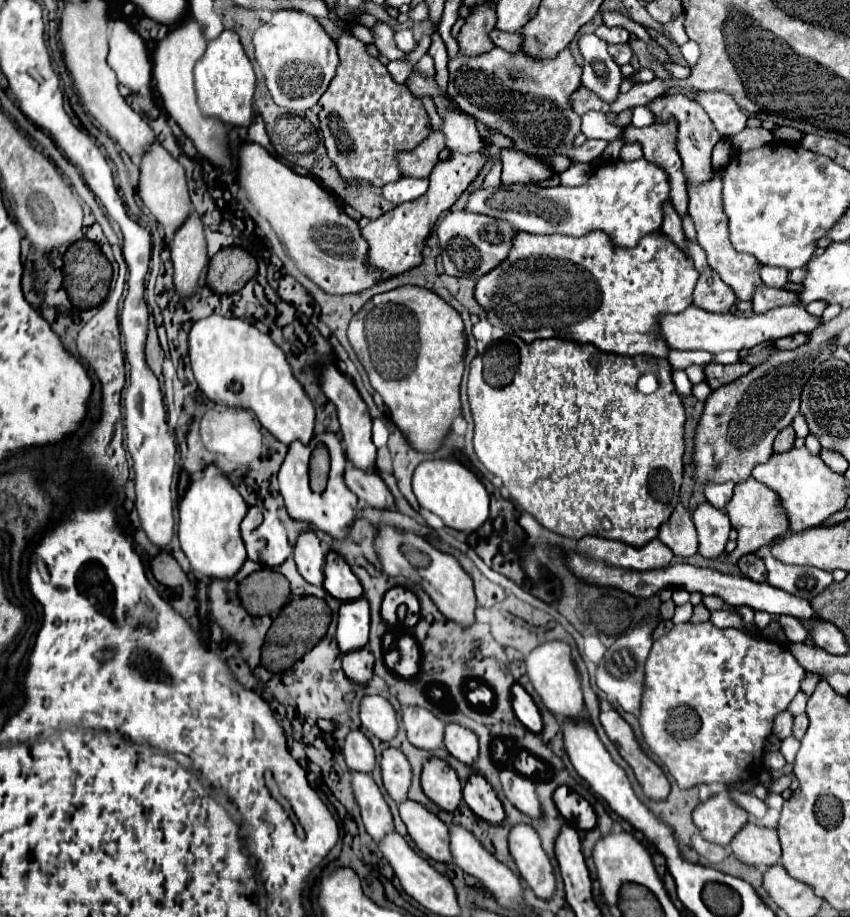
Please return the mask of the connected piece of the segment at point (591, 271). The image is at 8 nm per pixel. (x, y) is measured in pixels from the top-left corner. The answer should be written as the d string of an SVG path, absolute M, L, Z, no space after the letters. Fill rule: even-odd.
M521 231L515 235L509 259L477 281L475 299L487 311L491 325L519 333L527 343L555 337L575 343L593 343L605 353L667 357L669 347L657 337L655 321L663 313L681 313L693 305L697 277L699 273L695 271L693 261L687 259L663 233L645 235L637 247L623 249L611 245L611 239L601 231L583 237L531 235Z

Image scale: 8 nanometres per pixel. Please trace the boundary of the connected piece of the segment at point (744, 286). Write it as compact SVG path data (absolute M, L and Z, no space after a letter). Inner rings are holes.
M715 173L715 177L703 185L691 185L687 183L687 195L689 195L689 215L693 219L693 225L697 229L697 243L705 249L709 265L719 273L719 277L735 291L739 301L751 301L753 289L761 285L759 277L759 261L747 253L739 253L733 249L727 233L727 217L721 211L721 175Z

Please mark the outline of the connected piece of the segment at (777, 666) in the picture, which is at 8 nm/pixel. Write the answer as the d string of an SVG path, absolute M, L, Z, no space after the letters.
M709 621L699 623L699 625L679 623L665 637L661 637L659 641L653 643L653 649L651 649L647 665L645 665L645 691L643 691L641 715L639 715L639 723L641 723L645 743L667 765L669 773L675 777L675 781L679 783L681 789L689 789L689 787L695 787L699 783L725 783L725 785L729 785L729 783L735 783L735 781L747 781L755 773L759 773L759 769L763 765L763 745L765 745L765 739L771 735L773 719L775 719L777 713L785 711L789 707L789 703L793 701L793 697L801 691L803 675L805 675L805 669L779 643L747 635L741 629L719 629L719 627L711 625Z

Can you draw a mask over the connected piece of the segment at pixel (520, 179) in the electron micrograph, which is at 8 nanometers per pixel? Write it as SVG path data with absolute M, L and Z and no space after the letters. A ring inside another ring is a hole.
M501 149L503 159L503 171L501 171L501 183L539 183L551 179L555 173L537 157L525 155L515 149Z

